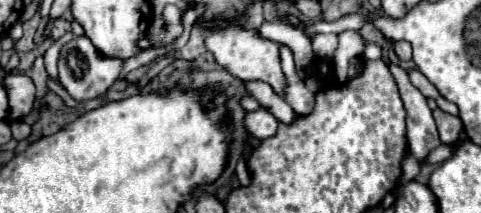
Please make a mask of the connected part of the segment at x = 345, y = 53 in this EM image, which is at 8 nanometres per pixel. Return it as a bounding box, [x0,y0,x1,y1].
[334,31,366,81]

